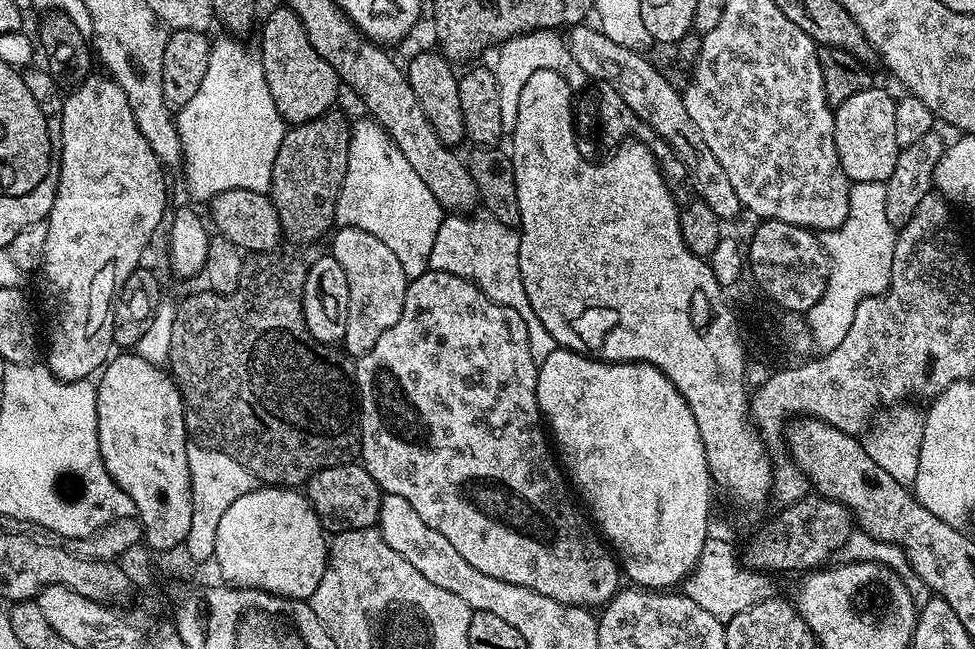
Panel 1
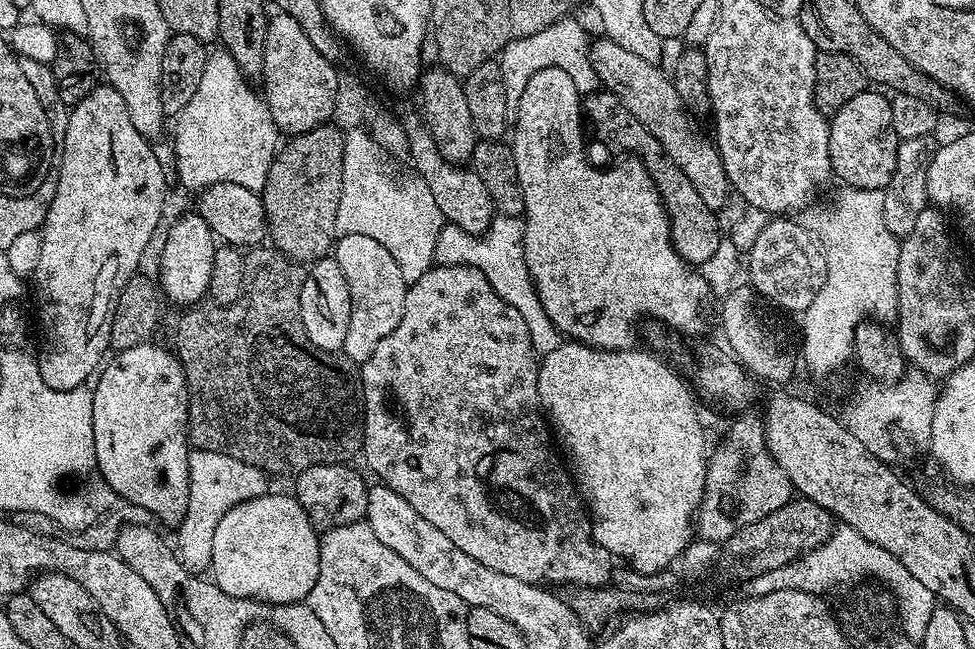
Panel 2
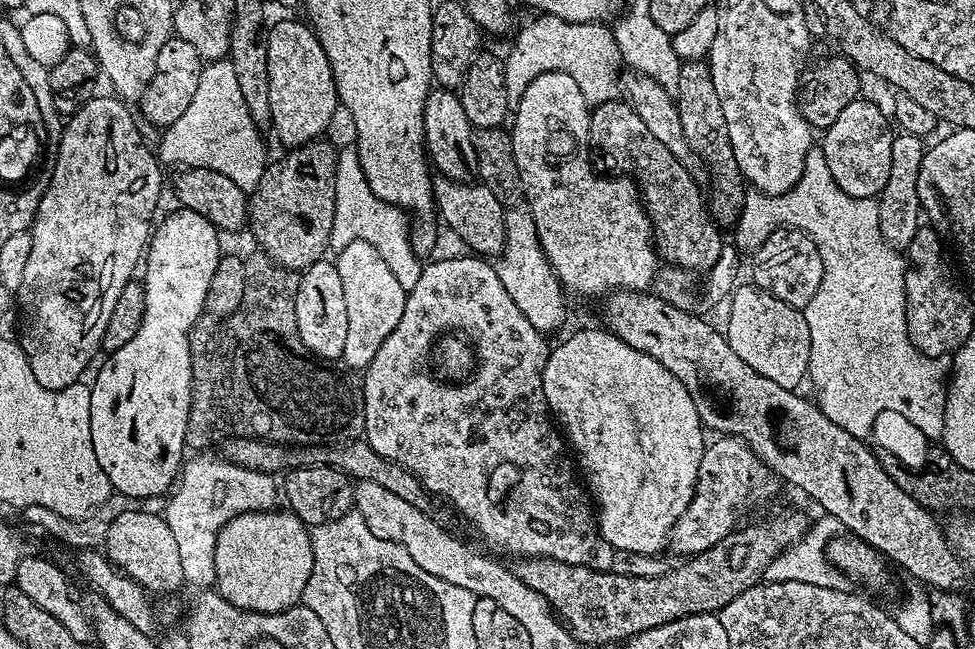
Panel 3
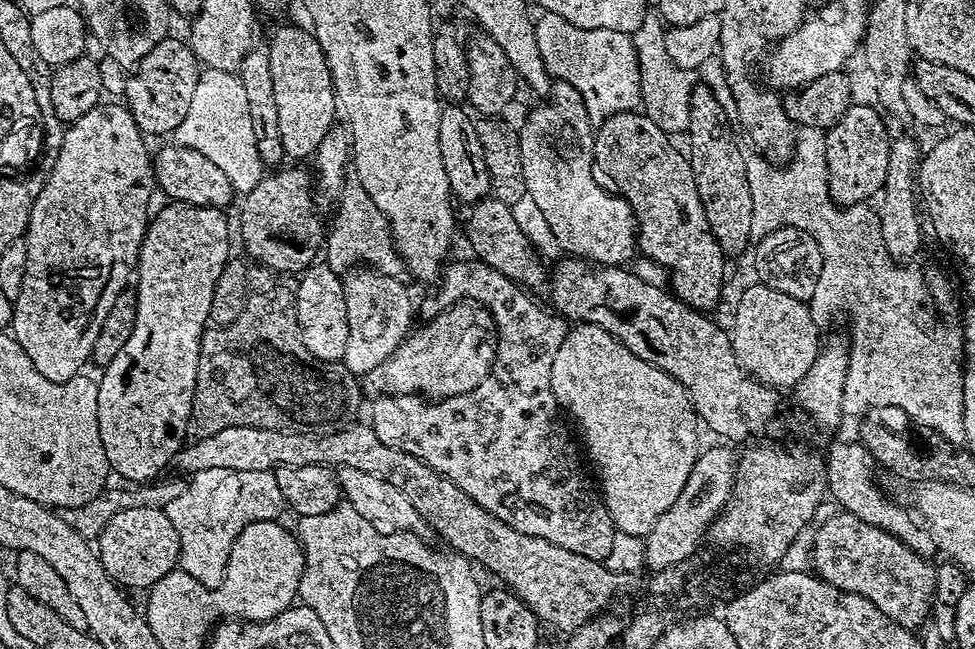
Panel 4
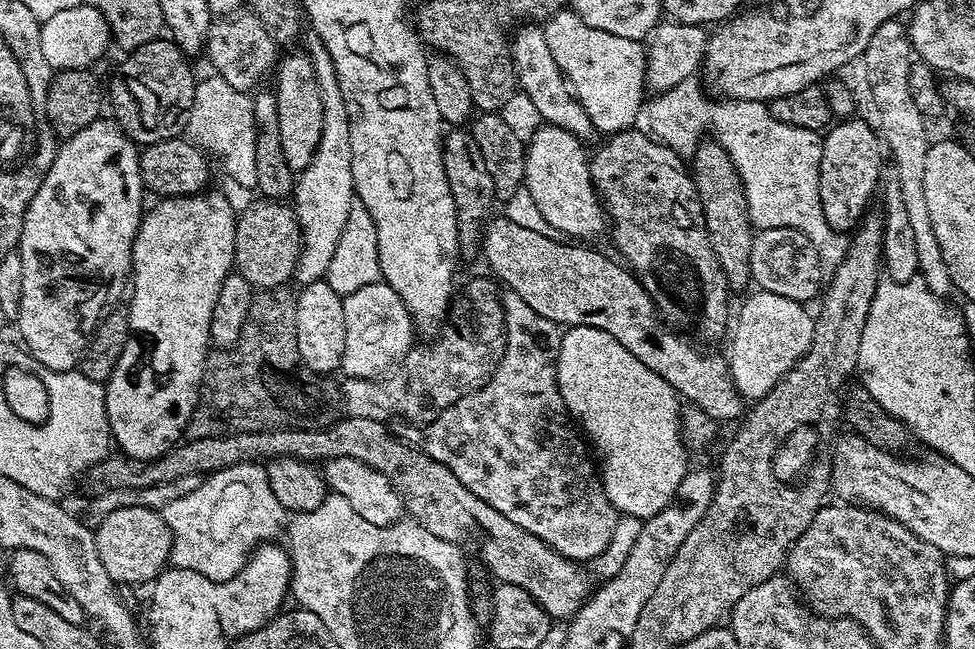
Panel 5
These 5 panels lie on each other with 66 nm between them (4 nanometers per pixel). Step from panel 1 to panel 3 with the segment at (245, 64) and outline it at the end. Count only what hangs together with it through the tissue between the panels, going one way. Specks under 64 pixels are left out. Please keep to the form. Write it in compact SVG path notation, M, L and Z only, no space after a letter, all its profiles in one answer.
M227 59L213 60L201 67L198 90L194 90L190 106L186 106L182 118L163 129L161 136L164 137L158 156L165 165L181 163L190 168L218 170L218 174L226 174L246 194L256 189L266 167L261 129L254 126L250 110L246 110L234 66Z

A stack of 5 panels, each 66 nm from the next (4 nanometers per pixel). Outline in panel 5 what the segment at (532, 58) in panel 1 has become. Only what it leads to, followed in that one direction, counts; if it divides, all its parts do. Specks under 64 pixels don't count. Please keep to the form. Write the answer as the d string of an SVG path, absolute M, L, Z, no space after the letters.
M561 10L543 21L546 46L554 54L564 79L568 81L575 97L590 114L590 120L602 134L624 132L641 119L646 104L646 48L641 41L618 38L618 34L606 34L586 26L571 10Z

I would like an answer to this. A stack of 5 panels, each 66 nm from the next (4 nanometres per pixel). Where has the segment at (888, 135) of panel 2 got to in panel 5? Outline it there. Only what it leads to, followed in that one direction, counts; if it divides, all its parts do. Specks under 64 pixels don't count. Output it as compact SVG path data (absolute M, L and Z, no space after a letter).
M844 118L833 123L822 136L824 145L818 178L822 212L826 214L828 225L841 234L851 233L863 221L870 208L872 191L881 187L880 167L884 158L886 162L877 129L864 120L854 119Z

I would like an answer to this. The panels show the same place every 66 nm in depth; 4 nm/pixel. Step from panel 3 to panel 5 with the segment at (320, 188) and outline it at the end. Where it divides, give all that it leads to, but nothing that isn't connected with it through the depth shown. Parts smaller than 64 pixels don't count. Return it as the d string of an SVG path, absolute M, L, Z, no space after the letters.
M256 198L253 204L239 209L234 238L234 268L252 284L253 289L275 289L287 285L287 280L291 281L296 274L300 245L300 223L296 221L291 203Z

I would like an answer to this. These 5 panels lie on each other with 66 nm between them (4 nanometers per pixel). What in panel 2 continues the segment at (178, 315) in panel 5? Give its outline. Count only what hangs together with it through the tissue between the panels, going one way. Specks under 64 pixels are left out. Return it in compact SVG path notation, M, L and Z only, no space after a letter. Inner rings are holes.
M198 214L180 216L168 228L164 249L160 252L160 276L158 287L165 297L168 296L179 306L192 306L203 301L208 295L210 270L214 266L214 254L218 241L212 235L210 226ZM149 342L139 344L133 348L119 349L119 351L115 353L116 357L113 355L111 359L99 369L98 375L94 380L96 388L93 387L91 389L94 450L96 451L96 465L102 474L102 478L106 478L106 482L111 486L113 493L115 493L121 501L145 508L149 517L155 518L155 516L157 516L164 524L178 526L183 522L184 516L188 512L188 495L190 494L190 486L188 485L188 453L190 451L188 442L188 387L186 386L184 371L180 365L180 359L177 358L175 351L168 349L167 352L162 345L156 343L157 342Z

